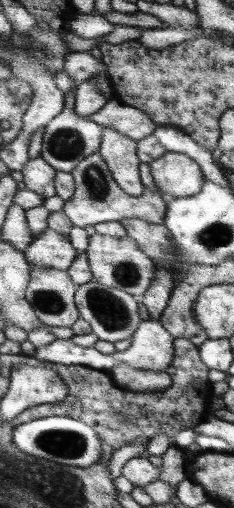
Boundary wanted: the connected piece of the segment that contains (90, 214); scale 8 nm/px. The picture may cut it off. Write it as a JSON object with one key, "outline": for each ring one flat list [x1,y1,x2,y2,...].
{"outline":[[98,151,96,154,89,156,84,162,81,162,74,170,73,175,77,180,77,192,74,199,67,202,66,207,63,208,63,211,68,214,68,217,75,226,86,228,87,226,95,227,98,224,103,223,114,223,115,221,124,221,125,219,134,219,140,218,143,220,151,221,154,224,166,223,166,212,167,206,169,203,169,198,166,197,162,192,150,192,154,190,147,190,142,196,132,196,126,189,122,189,118,185,118,181,114,176,112,169,110,168,109,161,105,159,105,156,101,151]]}

